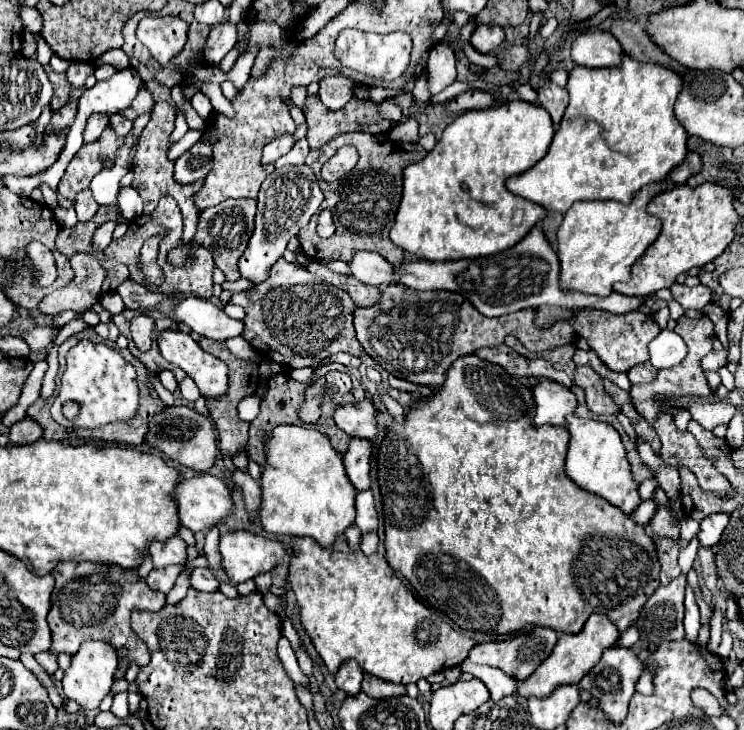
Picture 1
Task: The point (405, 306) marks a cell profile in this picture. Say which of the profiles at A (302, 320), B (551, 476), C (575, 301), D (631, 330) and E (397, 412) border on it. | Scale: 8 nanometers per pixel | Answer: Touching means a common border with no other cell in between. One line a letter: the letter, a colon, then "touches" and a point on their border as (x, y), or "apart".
A: touches (355, 331)
B: touches (450, 366)
C: touches (466, 299)
D: touches (573, 328)
E: apart

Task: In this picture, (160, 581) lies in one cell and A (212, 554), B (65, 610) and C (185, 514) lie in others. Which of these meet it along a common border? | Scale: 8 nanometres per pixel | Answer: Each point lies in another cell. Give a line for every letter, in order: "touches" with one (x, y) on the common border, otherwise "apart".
A: apart
B: touches (154, 588)
C: apart

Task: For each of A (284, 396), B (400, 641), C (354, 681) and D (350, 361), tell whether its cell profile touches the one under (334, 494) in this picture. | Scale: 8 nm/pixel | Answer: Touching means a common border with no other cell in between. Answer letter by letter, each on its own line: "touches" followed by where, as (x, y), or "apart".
A: touches (271, 433)
B: touches (318, 541)
C: apart
D: apart

